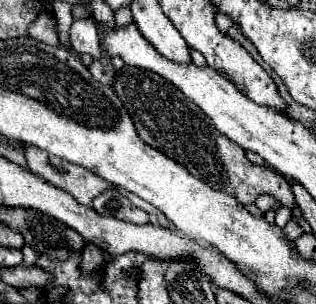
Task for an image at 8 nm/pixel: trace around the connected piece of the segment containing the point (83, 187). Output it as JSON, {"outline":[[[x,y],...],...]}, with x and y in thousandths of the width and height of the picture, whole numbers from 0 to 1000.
{"outline":[[[76,477],[76,516],[101,569],[203,622],[259,674],[285,674],[310,635],[354,615],[342,595],[323,595],[316,582],[304,582],[291,563],[259,556],[253,543],[228,543],[158,503],[139,503],[101,477]]]}

